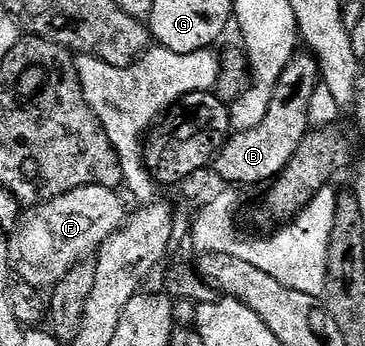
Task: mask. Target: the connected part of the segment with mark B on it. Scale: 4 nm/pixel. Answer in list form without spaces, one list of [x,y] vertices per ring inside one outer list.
[[[309,52],[295,53],[294,59],[280,76],[274,89],[274,101],[268,108],[268,116],[251,130],[239,130],[231,133],[222,149],[214,155],[212,170],[223,183],[234,188],[258,186],[261,182],[273,183],[280,172],[296,156],[296,148],[311,133],[308,104],[312,104],[312,92],[320,84],[318,60]]]

